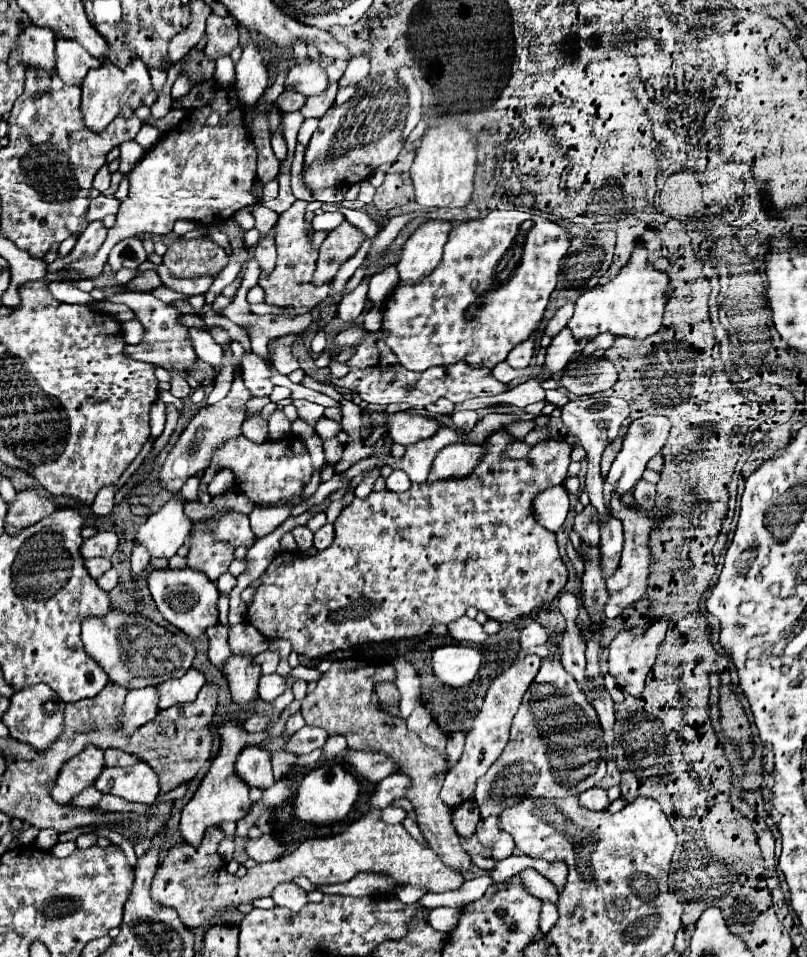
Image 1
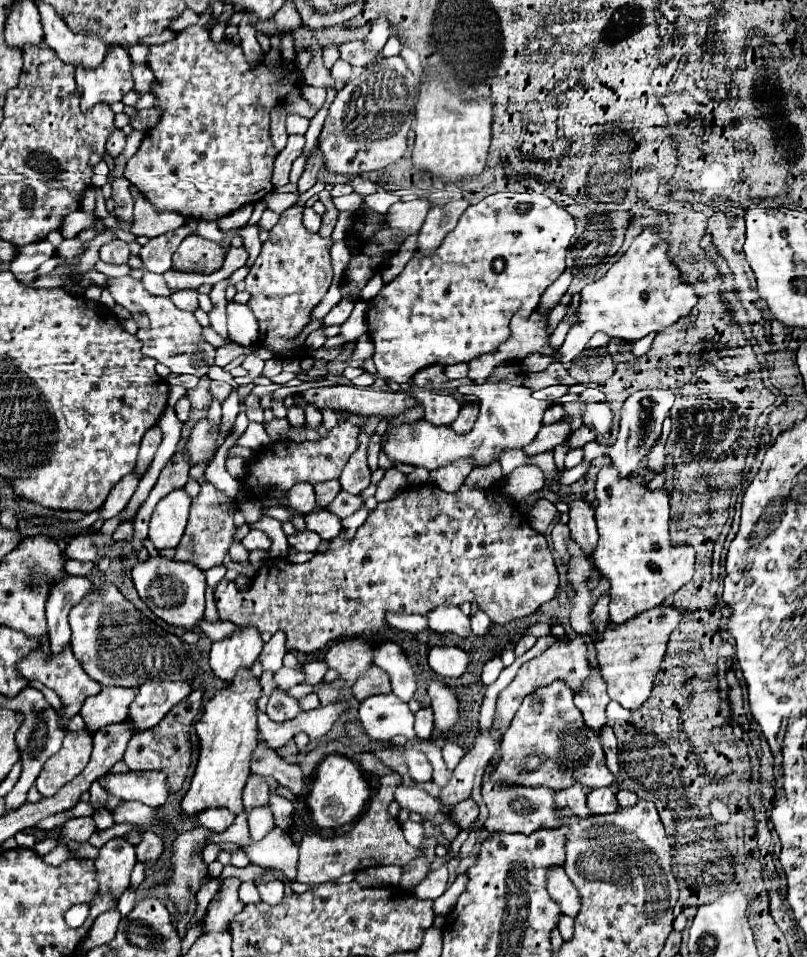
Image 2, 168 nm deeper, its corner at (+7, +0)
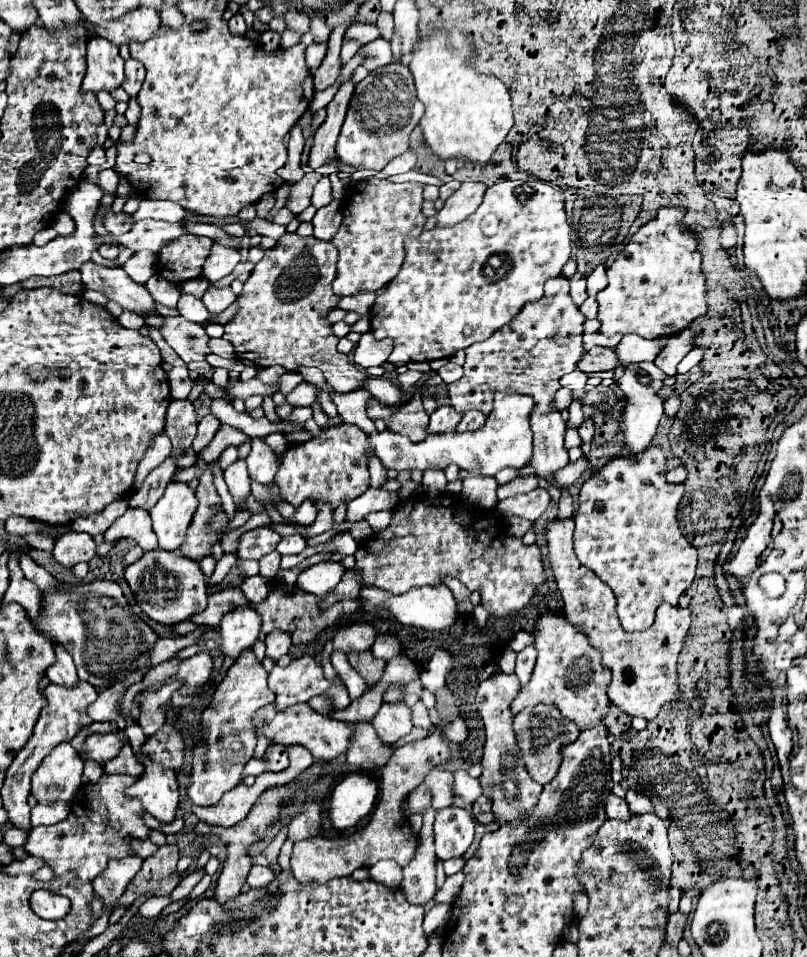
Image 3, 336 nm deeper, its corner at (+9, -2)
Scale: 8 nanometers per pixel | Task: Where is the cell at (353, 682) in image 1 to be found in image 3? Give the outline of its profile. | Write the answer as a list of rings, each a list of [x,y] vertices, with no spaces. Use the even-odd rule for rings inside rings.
[[[358,622],[358,624],[346,624],[342,628],[338,628],[338,632],[334,634],[334,648],[342,650],[342,652],[364,652],[370,650],[372,642],[376,638],[376,630],[366,624],[366,622]]]

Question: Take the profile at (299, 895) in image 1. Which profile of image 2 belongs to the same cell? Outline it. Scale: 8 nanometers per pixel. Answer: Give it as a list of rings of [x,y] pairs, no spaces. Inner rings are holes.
[[[276,880],[276,882],[258,882],[258,892],[262,896],[262,900],[270,906],[276,906],[282,902],[284,898],[284,882]]]

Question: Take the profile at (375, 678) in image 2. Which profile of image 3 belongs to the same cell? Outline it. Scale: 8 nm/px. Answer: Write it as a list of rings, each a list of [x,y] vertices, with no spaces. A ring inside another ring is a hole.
[[[366,650],[366,652],[350,652],[348,662],[352,664],[352,668],[360,676],[364,676],[368,680],[370,686],[382,678],[382,672],[384,672],[384,666],[386,666],[386,662],[374,658],[370,650]]]

